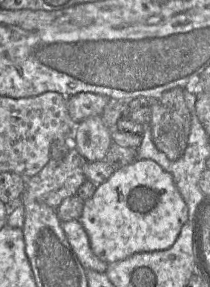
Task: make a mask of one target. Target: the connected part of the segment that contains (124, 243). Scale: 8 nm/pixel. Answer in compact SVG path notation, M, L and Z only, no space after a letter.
M136 159L119 169L96 188L94 195L84 201L79 219L88 234L91 249L102 261L111 264L141 252L169 249L177 240L181 228L188 221L188 206L179 192L173 176L150 159Z

